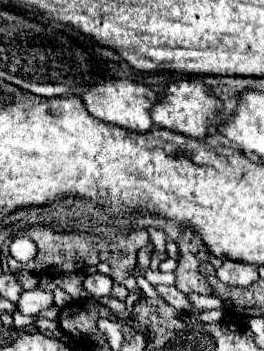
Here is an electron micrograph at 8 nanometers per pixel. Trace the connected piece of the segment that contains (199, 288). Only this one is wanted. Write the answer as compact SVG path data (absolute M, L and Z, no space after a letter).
M180 236L178 238L180 248L180 262L174 270L176 274L176 288L184 294L214 294L212 286L206 282L204 274L200 272L200 262L218 262L218 258L210 256L202 240L192 236Z

